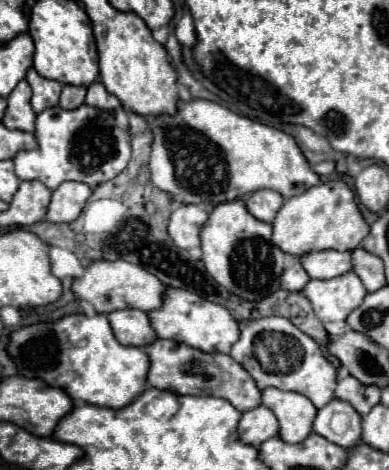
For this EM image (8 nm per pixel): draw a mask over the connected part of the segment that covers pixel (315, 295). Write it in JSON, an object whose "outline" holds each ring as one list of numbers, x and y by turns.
{"outline":[[346,272,330,280,310,280,302,294,310,300,322,322,336,322,344,320,350,310,360,306,366,296,366,288,354,272]]}

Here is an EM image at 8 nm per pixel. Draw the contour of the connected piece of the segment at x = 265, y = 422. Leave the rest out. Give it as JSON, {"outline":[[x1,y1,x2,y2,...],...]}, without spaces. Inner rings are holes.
{"outline":[[258,406,244,412,238,422,240,440,254,448,258,448,266,438,272,438,276,434,278,434,276,416,266,406]]}

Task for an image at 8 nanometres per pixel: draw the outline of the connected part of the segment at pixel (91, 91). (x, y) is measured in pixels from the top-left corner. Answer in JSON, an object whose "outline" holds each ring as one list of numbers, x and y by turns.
{"outline":[[98,80,88,86,86,104,98,106,98,108,102,108,102,110,114,110,116,106,120,106,118,98,114,98,114,94,110,94,110,92,102,86,102,82,98,82]]}

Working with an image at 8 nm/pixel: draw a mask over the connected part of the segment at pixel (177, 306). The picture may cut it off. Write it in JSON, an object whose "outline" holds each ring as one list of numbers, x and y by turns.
{"outline":[[166,288,162,292,162,306,156,310,146,312,152,330,158,338,170,338,176,342,186,342,188,346,194,346,198,350,206,352,230,352,230,346,238,340,238,322,230,316,230,312,224,306,218,306,214,302,208,302,200,298,198,294,182,288]]}

